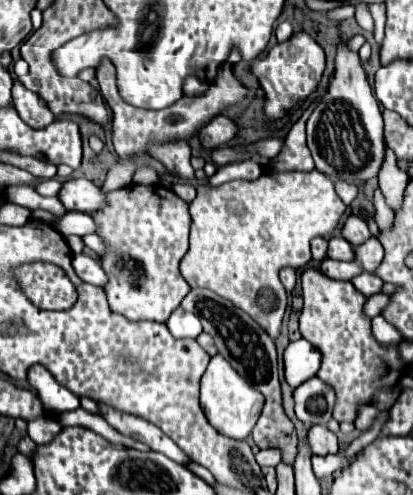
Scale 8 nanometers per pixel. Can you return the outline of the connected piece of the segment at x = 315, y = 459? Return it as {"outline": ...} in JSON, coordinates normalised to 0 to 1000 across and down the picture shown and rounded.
{"outline":[[[823,917],[809,919],[789,919],[789,921],[768,921],[755,919],[753,935],[755,945],[760,945],[760,958],[770,962],[770,966],[789,966],[789,962],[804,962],[814,949],[835,941],[835,937],[845,939],[864,919],[852,923],[850,927],[838,929]]]}

